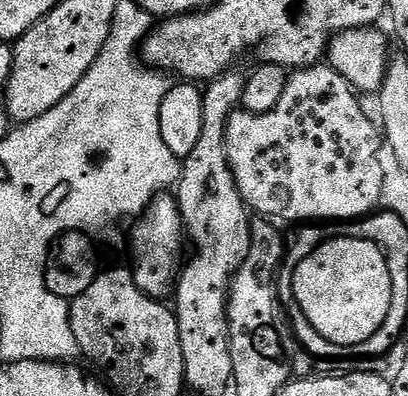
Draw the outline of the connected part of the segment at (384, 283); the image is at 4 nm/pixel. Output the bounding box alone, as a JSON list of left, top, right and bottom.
[292,238,391,346]

